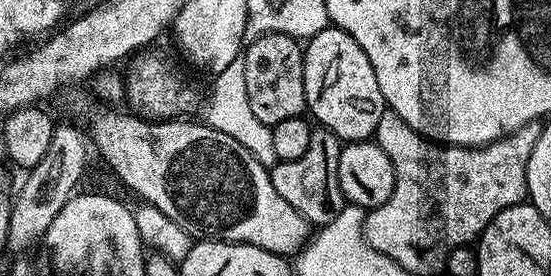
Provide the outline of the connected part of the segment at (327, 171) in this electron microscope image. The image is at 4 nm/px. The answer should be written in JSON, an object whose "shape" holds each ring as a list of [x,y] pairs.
{"shape":[[[315,128],[311,131],[309,148],[301,160],[279,162],[270,167],[273,188],[277,188],[278,194],[292,208],[297,208],[312,227],[328,226],[343,211],[345,199],[337,180],[337,160],[342,151],[341,139],[333,131]]]}

